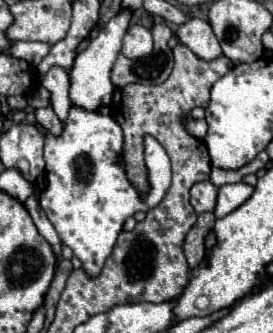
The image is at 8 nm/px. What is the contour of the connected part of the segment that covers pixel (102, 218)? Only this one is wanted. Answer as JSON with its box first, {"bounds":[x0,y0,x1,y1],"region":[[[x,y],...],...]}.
{"bounds":[40,105,170,277],"region":[[[72,105],[60,135],[46,133],[46,189],[40,193],[40,207],[54,225],[58,237],[82,261],[88,277],[98,277],[106,257],[110,257],[114,241],[122,231],[126,217],[136,211],[156,207],[170,187],[170,159],[164,147],[152,137],[144,137],[144,157],[148,167],[150,191],[142,199],[128,183],[124,167],[120,165],[122,129],[110,117],[96,111],[86,111]]]}

